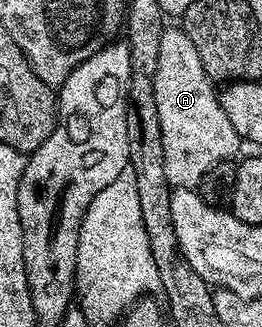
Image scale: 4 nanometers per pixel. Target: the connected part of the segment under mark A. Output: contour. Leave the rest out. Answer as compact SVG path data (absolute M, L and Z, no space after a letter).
M166 27L159 42L159 70L155 70L155 106L159 106L159 126L163 134L163 158L167 178L173 188L196 189L200 185L203 174L211 170L216 164L224 164L234 159L237 147L243 144L235 126L223 114L215 88L211 85L211 77L206 72L203 62L199 58L199 50L191 42L189 35L180 27Z

